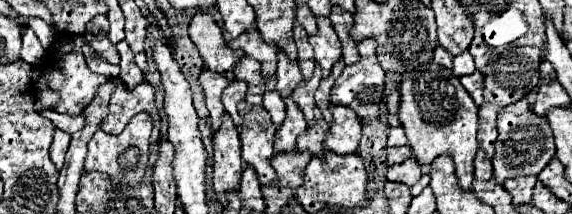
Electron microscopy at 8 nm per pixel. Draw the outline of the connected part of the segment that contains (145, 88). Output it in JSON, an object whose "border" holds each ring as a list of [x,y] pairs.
{"border":[[[113,78],[115,90],[109,100],[109,116],[103,118],[101,130],[107,134],[121,134],[127,126],[129,118],[147,110],[153,116],[153,122],[161,124],[157,108],[155,108],[155,88],[149,82],[141,82],[133,90],[129,90],[121,78]]]}

